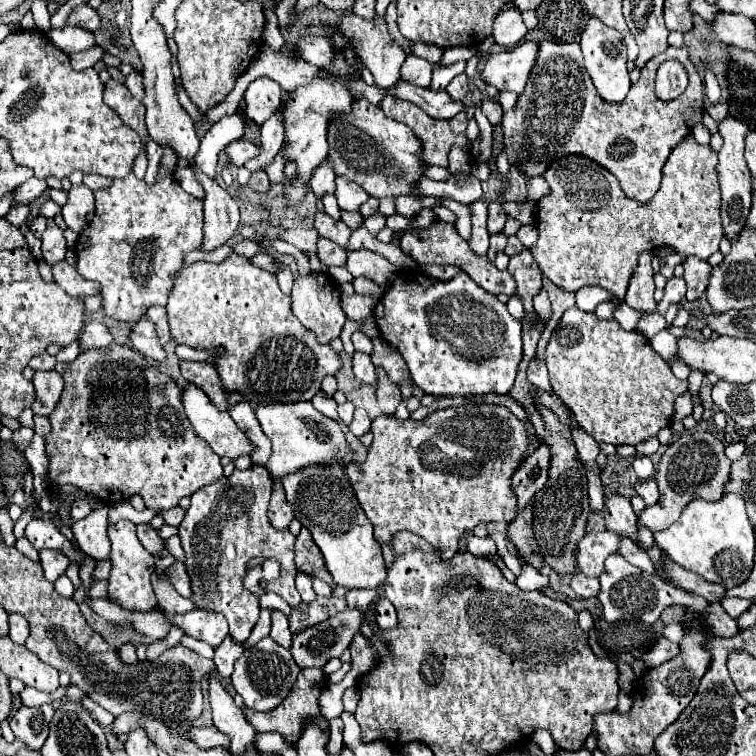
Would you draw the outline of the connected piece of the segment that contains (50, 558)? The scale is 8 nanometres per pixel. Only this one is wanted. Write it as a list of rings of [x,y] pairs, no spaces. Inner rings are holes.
[[[51,549],[49,553],[41,553],[39,557],[41,557],[41,565],[43,565],[43,571],[45,571],[45,577],[49,581],[55,581],[69,565],[69,559],[57,549]]]

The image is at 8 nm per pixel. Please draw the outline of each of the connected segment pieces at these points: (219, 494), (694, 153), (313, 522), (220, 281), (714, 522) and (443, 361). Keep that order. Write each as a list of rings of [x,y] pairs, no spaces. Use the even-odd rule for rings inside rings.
[[[265,467],[235,469],[231,477],[205,485],[191,497],[191,507],[179,525],[179,537],[185,551],[185,565],[189,569],[195,593],[195,607],[223,613],[229,621],[229,635],[243,643],[253,625],[259,619],[259,597],[249,591],[241,591],[241,579],[245,575],[245,563],[251,557],[275,559],[281,565],[281,575],[265,591],[273,591],[283,597],[291,607],[301,603],[295,589],[297,567],[293,561],[295,535],[289,529],[275,529],[267,519],[267,507],[273,491],[273,479]]]
[[[693,135],[685,137],[669,155],[663,167],[661,187],[653,199],[647,203],[633,201],[625,197],[619,181],[611,171],[595,161],[581,155],[565,155],[553,161],[543,173],[549,195],[541,197],[537,203],[537,229],[539,241],[531,247],[535,261],[539,263],[543,275],[547,275],[557,287],[575,293],[585,285],[597,285],[623,299],[633,267],[643,251],[657,251],[661,247],[673,247],[683,259],[697,255],[707,261],[715,251],[719,251],[719,241],[723,239],[721,225],[721,197],[717,179],[717,151],[709,145],[699,145]]]
[[[301,469],[293,477],[283,477],[287,499],[295,507],[295,519],[307,527],[321,549],[327,569],[337,585],[347,589],[377,589],[387,577],[387,567],[379,543],[373,537],[373,527],[359,507],[349,479],[341,469]]]
[[[233,253],[229,259],[225,259],[223,263],[203,263],[203,261],[197,261],[193,265],[185,265],[181,269],[181,273],[177,275],[177,285],[173,287],[173,293],[169,295],[169,301],[167,301],[167,313],[169,313],[169,325],[171,325],[171,335],[175,339],[175,343],[185,343],[193,349],[207,349],[207,351],[213,351],[213,349],[219,349],[223,347],[223,353],[215,359],[215,369],[223,381],[223,385],[229,389],[229,391],[235,391],[235,393],[241,393],[251,405],[275,405],[275,403],[297,403],[297,401],[311,401],[313,395],[321,389],[321,381],[325,375],[337,375],[339,367],[341,367],[341,361],[339,361],[339,355],[329,347],[329,345],[323,345],[317,341],[317,337],[305,329],[297,317],[293,315],[291,311],[291,297],[283,295],[279,285],[277,285],[277,277],[257,265],[253,265],[249,259],[245,259],[243,255],[237,255]]]
[[[725,493],[719,501],[693,499],[681,513],[677,527],[657,531],[655,543],[671,557],[673,563],[699,573],[711,583],[737,587],[747,581],[753,569],[755,555],[755,533],[747,521],[745,503],[737,493]]]
[[[401,273],[397,275],[397,279],[393,281],[393,287],[389,287],[383,297],[379,299],[377,307],[375,307],[375,321],[377,321],[377,327],[381,331],[381,337],[391,343],[395,349],[399,349],[399,353],[405,357],[407,361],[407,367],[411,371],[411,377],[413,377],[413,383],[417,383],[419,389],[423,389],[427,395],[433,395],[433,397],[445,397],[445,395],[451,395],[451,397],[467,397],[467,395],[487,395],[487,393],[497,393],[497,395],[507,395],[509,389],[513,387],[513,381],[515,381],[515,375],[517,375],[517,367],[523,359],[523,343],[521,343],[521,321],[515,321],[509,311],[507,311],[507,305],[497,301],[495,295],[487,293],[485,289],[481,289],[467,273],[459,273],[455,275],[451,281],[439,281],[439,279],[433,279],[433,277],[427,277],[425,273],[411,273],[407,277],[407,273]]]

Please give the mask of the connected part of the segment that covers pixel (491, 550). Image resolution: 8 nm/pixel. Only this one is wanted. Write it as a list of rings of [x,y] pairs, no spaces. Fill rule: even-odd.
[[[471,535],[471,537],[467,537],[467,551],[469,553],[473,553],[473,555],[479,555],[479,557],[485,557],[485,555],[495,555],[495,543],[493,543],[493,539],[489,539],[489,537],[475,537],[475,535]]]

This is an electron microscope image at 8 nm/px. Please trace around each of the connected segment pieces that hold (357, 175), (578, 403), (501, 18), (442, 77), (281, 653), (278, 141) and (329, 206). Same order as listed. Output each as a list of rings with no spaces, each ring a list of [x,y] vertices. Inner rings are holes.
[[[355,99],[349,113],[335,113],[329,119],[327,141],[329,141],[327,163],[333,165],[333,173],[337,177],[343,175],[343,177],[355,181],[371,197],[377,197],[377,199],[395,197],[395,195],[415,195],[413,193],[413,183],[421,177],[421,171],[423,171],[423,163],[417,161],[419,141],[413,137],[413,131],[409,127],[401,125],[399,121],[393,121],[393,119],[385,117],[385,113],[379,105],[373,105],[367,99]]]
[[[575,307],[563,313],[559,325],[551,333],[545,349],[545,365],[549,369],[553,391],[575,413],[579,425],[599,443],[637,445],[649,437],[657,437],[659,429],[669,427],[671,423],[675,399],[687,393],[687,381],[673,377],[665,359],[653,351],[643,333],[627,333],[617,325],[617,321],[597,319],[593,313],[585,313]]]
[[[503,9],[497,17],[495,17],[495,25],[493,25],[493,39],[497,41],[497,45],[515,45],[519,43],[523,37],[527,35],[527,27],[521,19],[521,11],[519,9]]]
[[[459,61],[459,63],[453,63],[453,65],[447,65],[447,67],[441,67],[441,69],[435,69],[433,73],[433,81],[431,81],[431,89],[435,91],[441,91],[449,85],[449,81],[465,71],[465,61]]]
[[[265,637],[255,647],[245,649],[243,655],[235,661],[235,671],[231,675],[231,681],[233,681],[235,691],[243,697],[247,707],[251,707],[255,711],[271,711],[295,687],[299,671],[301,669],[295,663],[291,651],[281,647],[281,645],[277,645],[271,637]]]
[[[281,103],[279,109],[261,125],[263,151],[261,151],[261,157],[255,157],[253,161],[245,163],[245,167],[249,171],[265,169],[273,161],[277,151],[281,149],[283,139],[285,139],[285,121],[283,121],[283,117],[285,117],[285,103]]]
[[[325,195],[321,201],[323,201],[323,211],[331,215],[333,219],[339,219],[339,205],[337,205],[335,195]]]

